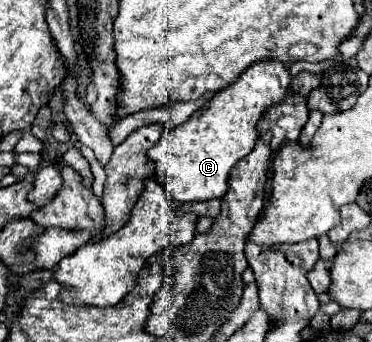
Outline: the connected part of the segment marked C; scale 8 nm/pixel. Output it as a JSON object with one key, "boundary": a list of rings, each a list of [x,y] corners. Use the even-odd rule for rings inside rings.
{"boundary":[[[277,60],[255,62],[239,76],[239,80],[233,86],[229,86],[223,92],[217,92],[201,110],[193,112],[193,116],[185,124],[165,130],[163,140],[159,140],[151,150],[147,150],[147,158],[155,162],[156,180],[165,186],[169,198],[177,202],[203,202],[203,200],[221,198],[227,192],[229,170],[253,150],[258,140],[259,135],[255,127],[259,118],[271,104],[285,98],[289,90],[289,82],[291,82],[291,74],[281,62]]]}

